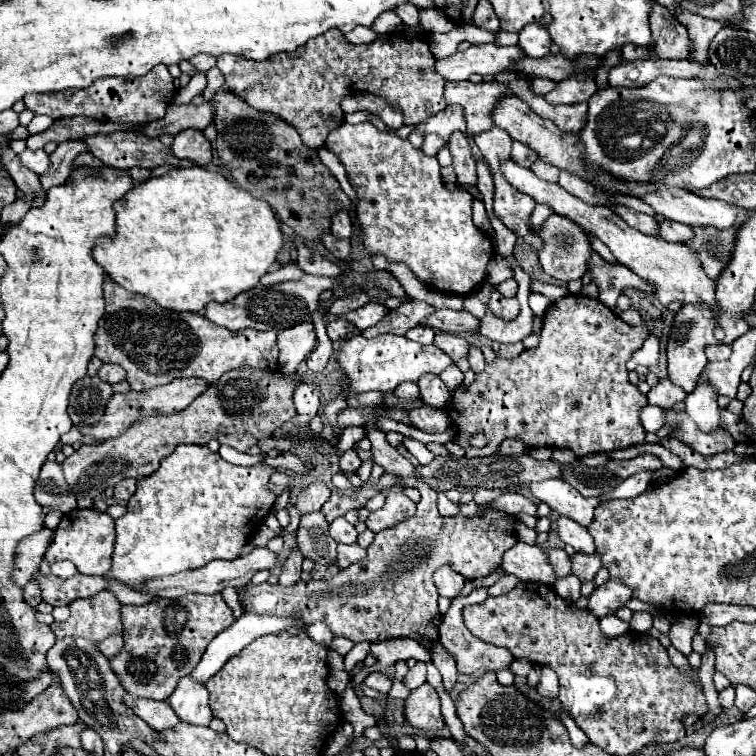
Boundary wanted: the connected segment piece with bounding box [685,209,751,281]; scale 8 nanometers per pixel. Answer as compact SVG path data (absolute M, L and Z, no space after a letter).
M741 209L737 215L737 221L729 229L715 229L715 227L691 227L693 229L693 239L687 241L685 245L697 253L703 271L709 279L717 281L721 271L729 265L737 241L737 231L741 225L751 217L751 211Z

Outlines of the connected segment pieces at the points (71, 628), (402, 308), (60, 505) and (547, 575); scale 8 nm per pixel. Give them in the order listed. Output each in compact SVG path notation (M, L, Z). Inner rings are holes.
M99 593L95 601L73 601L71 617L63 623L53 621L49 627L57 639L83 637L95 643L109 637L109 633L121 633L121 603L113 593Z
M411 299L409 303L403 303L397 309L391 309L385 319L381 319L377 325L365 329L362 335L368 339L381 335L381 333L405 335L409 329L425 325L427 317L433 311L435 311L433 305L427 305L423 301L417 301L417 299Z
M47 461L43 465L33 495L35 495L35 501L41 507L57 509L63 515L71 513L77 507L77 501L73 497L69 497L69 487L67 487L67 481L61 473L59 463L49 463Z
M523 541L505 553L501 567L521 581L541 581L551 585L555 579L555 571L547 559L547 553L537 545L527 545Z

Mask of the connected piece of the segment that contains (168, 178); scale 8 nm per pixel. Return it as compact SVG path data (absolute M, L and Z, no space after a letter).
M205 167L173 169L163 177L151 177L135 185L113 207L117 211L117 231L113 237L97 239L93 259L105 269L111 281L171 311L199 313L209 301L225 303L253 289L257 281L271 271L283 247L281 223L269 203L255 199L249 191Z

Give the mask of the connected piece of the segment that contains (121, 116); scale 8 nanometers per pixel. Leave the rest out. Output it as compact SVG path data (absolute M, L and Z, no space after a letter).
M157 65L145 77L103 77L97 79L87 89L67 89L61 93L29 93L23 97L25 105L33 113L49 115L51 119L85 115L97 121L117 121L117 123L149 123L165 115L167 105L175 95L173 77L165 65Z

